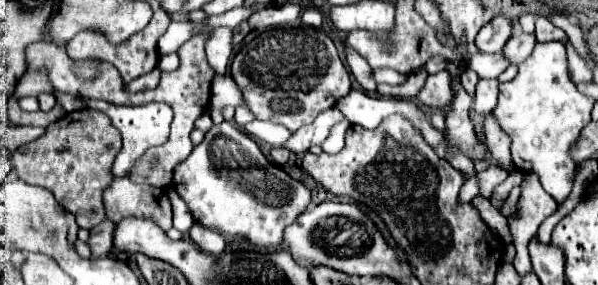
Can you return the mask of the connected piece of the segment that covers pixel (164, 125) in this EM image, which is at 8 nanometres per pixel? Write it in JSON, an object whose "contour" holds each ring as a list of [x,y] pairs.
{"contour":[[[88,99],[88,107],[104,111],[112,119],[114,127],[118,127],[118,131],[122,133],[122,149],[112,163],[112,175],[114,177],[126,177],[128,171],[134,167],[136,159],[142,157],[148,147],[162,145],[168,139],[170,123],[172,123],[172,109],[166,103],[148,103],[148,105],[132,107],[132,105],[114,105],[114,103],[108,103],[108,101]]]}

